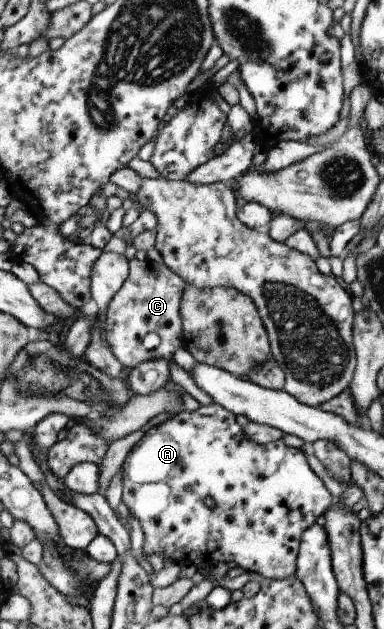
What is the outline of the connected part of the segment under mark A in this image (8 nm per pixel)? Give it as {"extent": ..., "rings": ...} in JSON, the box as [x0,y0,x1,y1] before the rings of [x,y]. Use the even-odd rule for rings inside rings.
{"extent":[122,402,335,580],"rings":[[[213,402],[208,406],[202,406],[195,412],[183,411],[179,414],[171,416],[169,420],[151,428],[145,434],[139,444],[128,455],[127,465],[122,469],[124,482],[124,504],[129,508],[133,517],[136,517],[144,532],[143,554],[145,557],[161,556],[164,561],[173,560],[180,565],[193,564],[198,568],[214,568],[219,562],[235,562],[237,566],[242,567],[245,571],[257,572],[265,579],[269,580],[285,580],[295,576],[298,571],[298,554],[300,552],[300,544],[302,536],[306,530],[309,530],[319,518],[323,518],[325,512],[331,508],[335,497],[327,486],[323,484],[323,480],[311,470],[309,462],[307,462],[307,453],[287,446],[283,439],[275,440],[265,445],[257,444],[254,440],[249,440],[245,436],[245,430],[241,424],[237,422],[237,416],[234,412],[229,412],[227,408]],[[207,498],[214,500],[213,506],[209,507],[205,504]]]}

